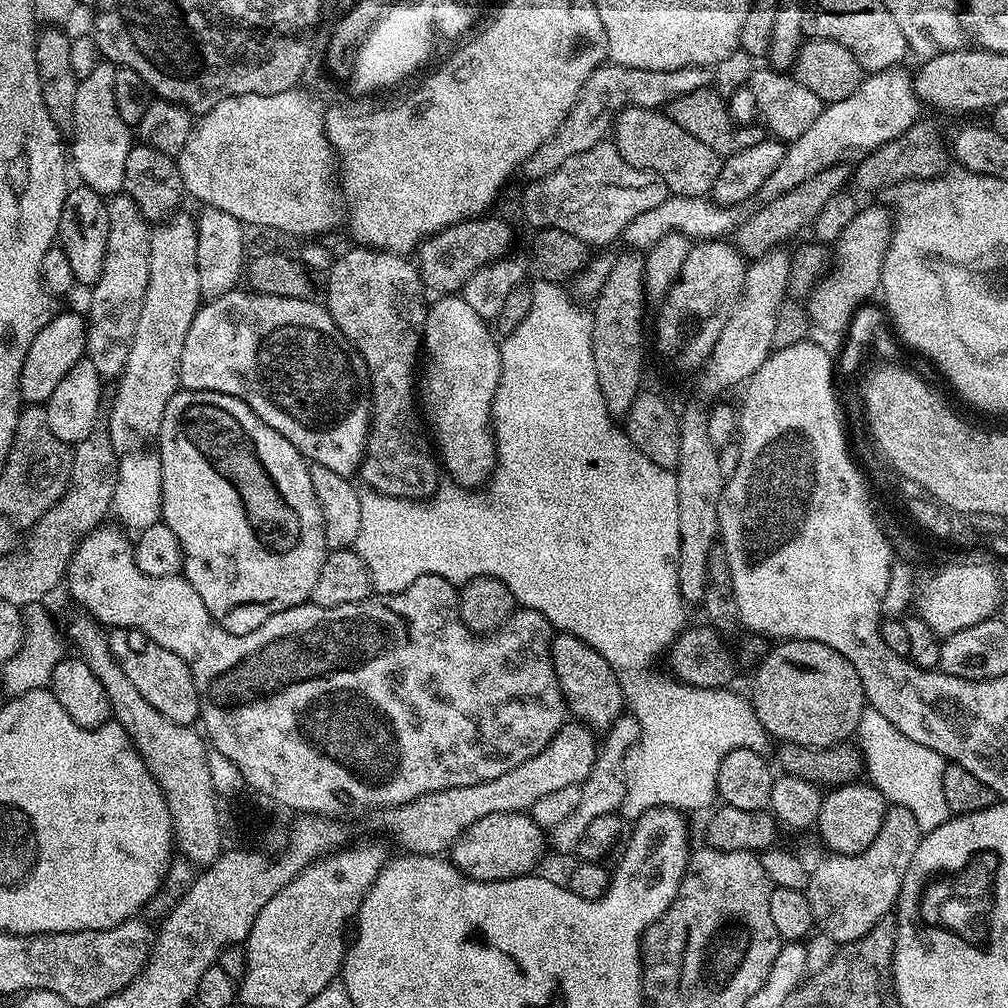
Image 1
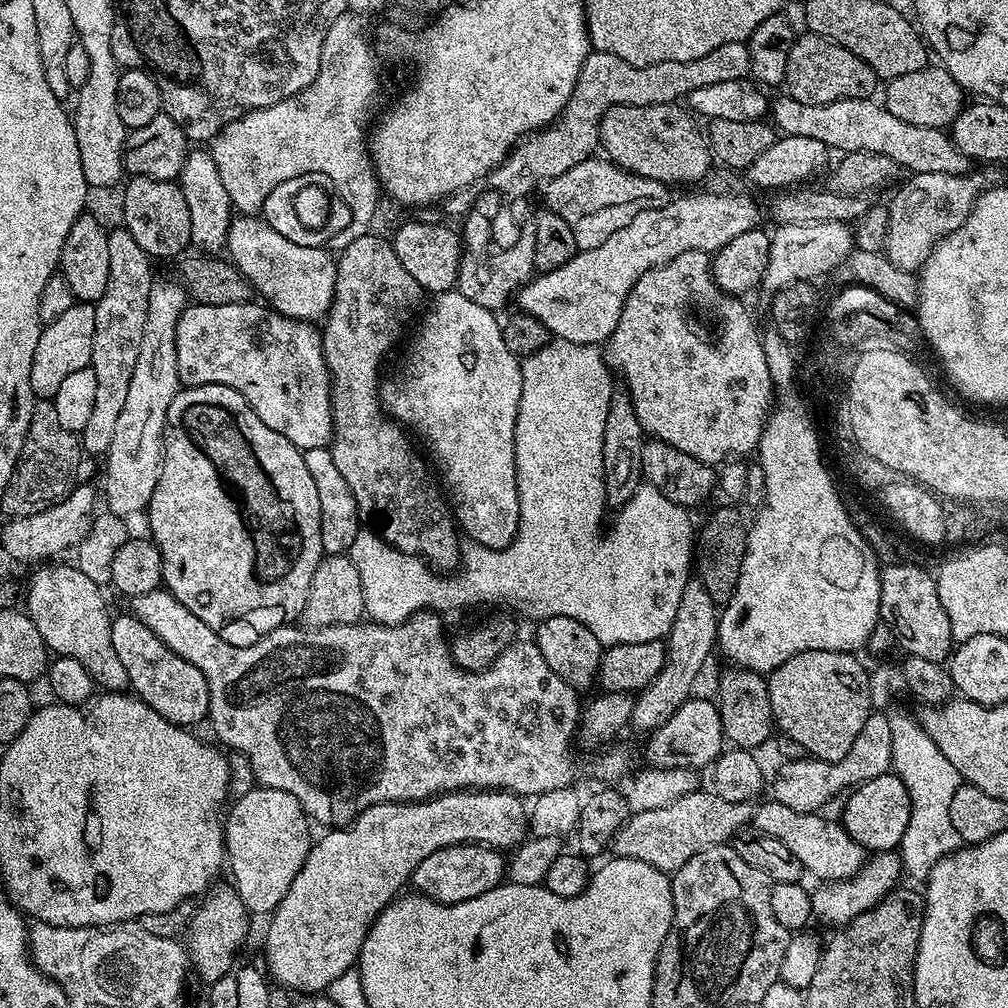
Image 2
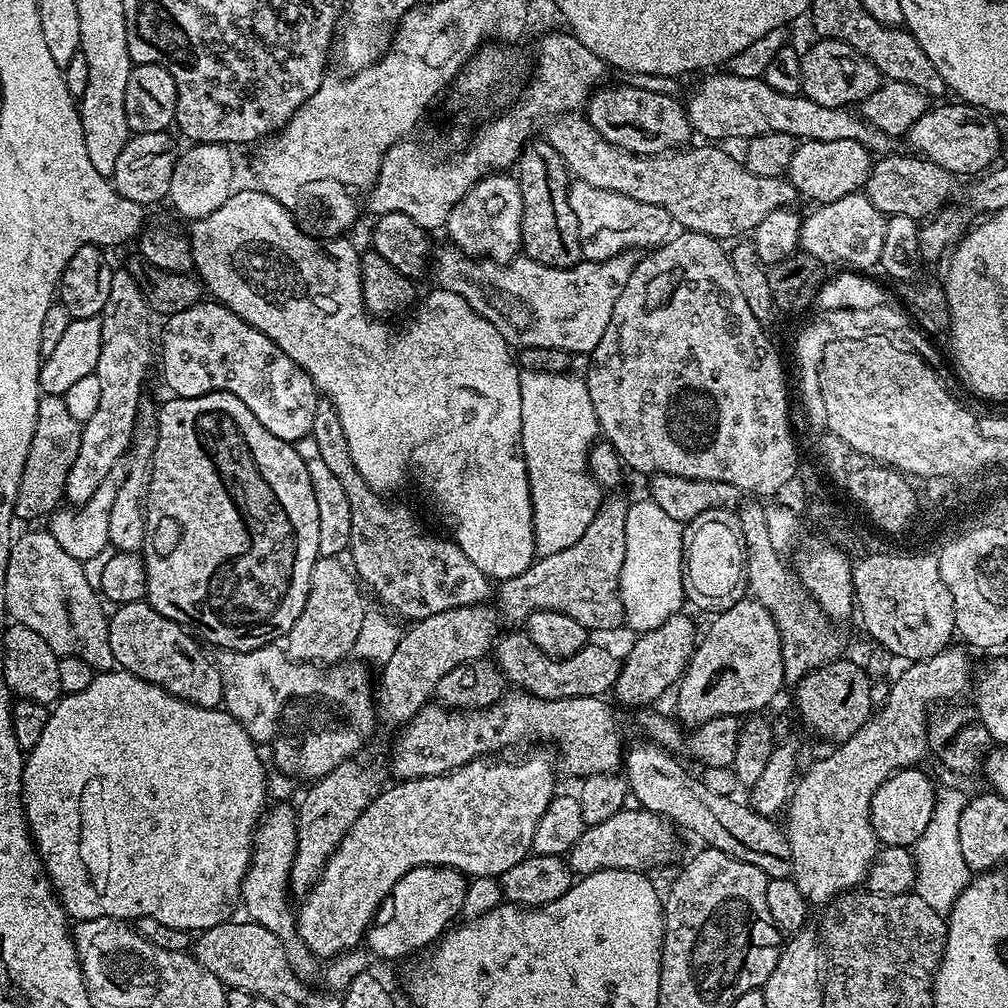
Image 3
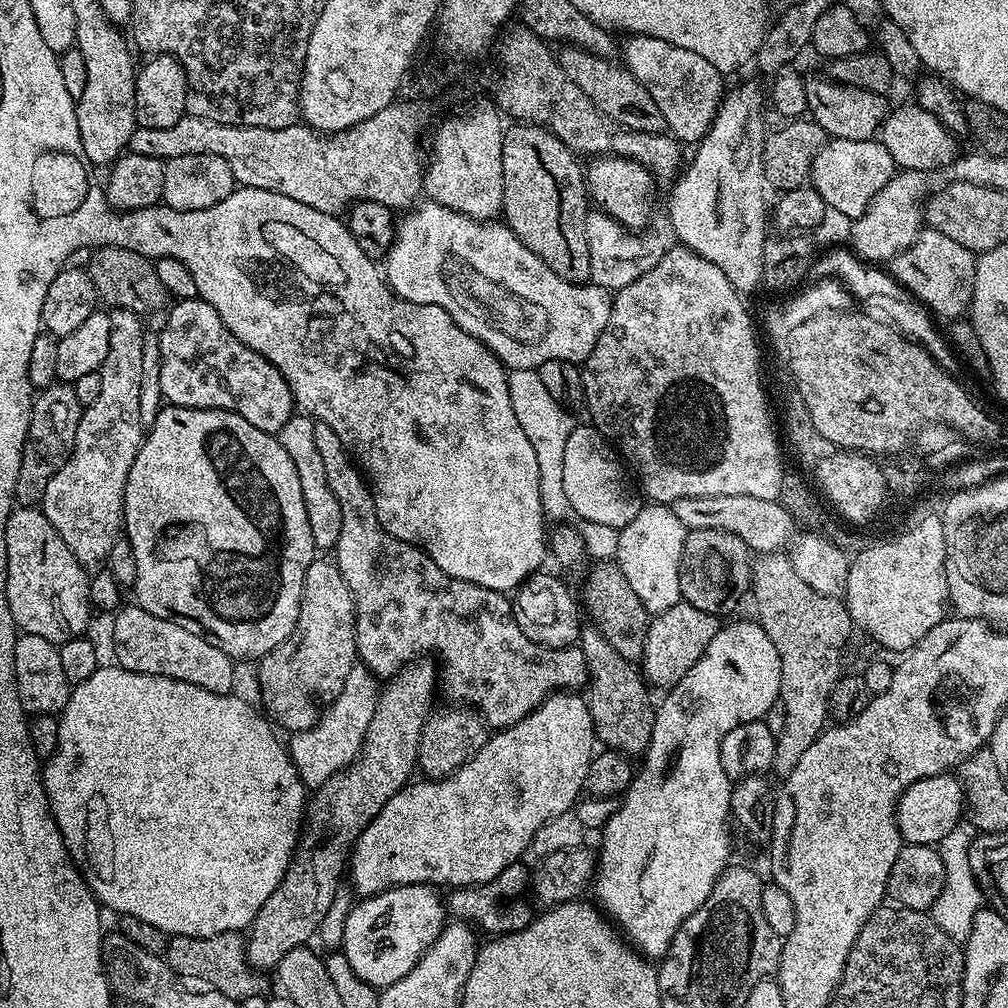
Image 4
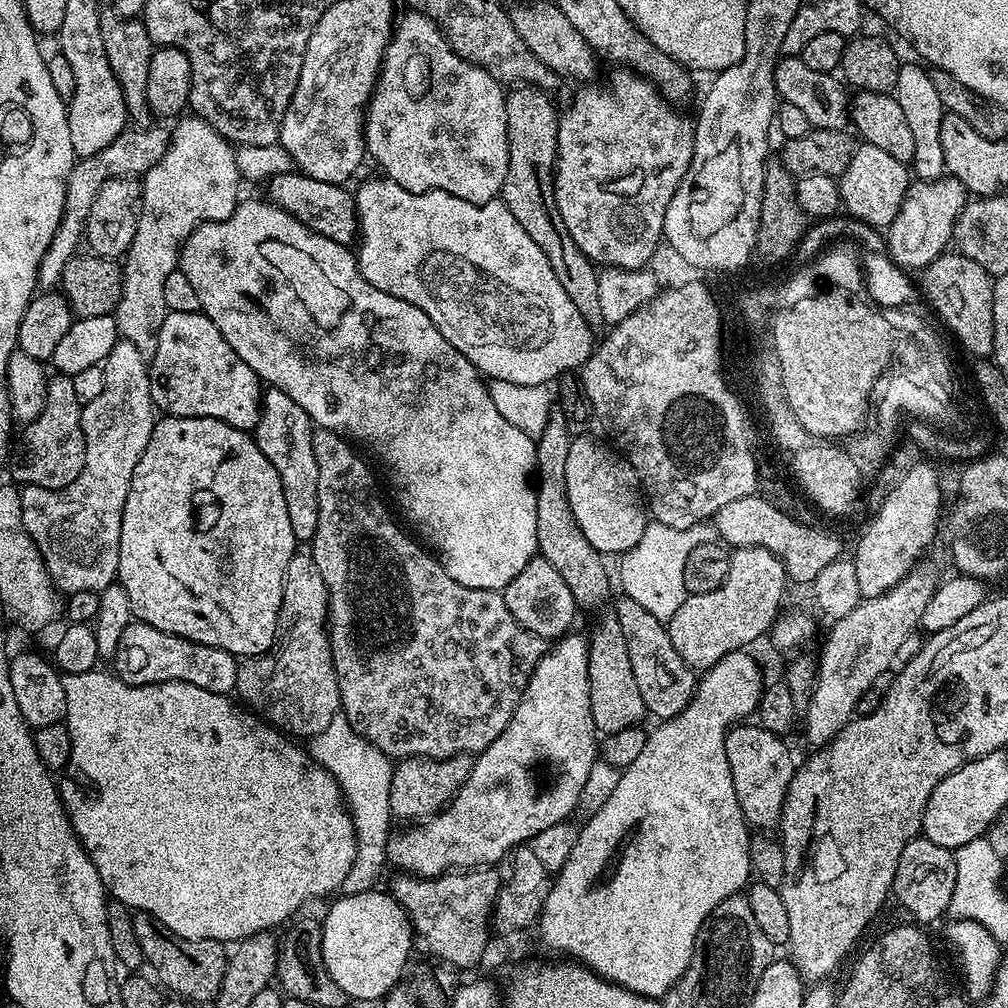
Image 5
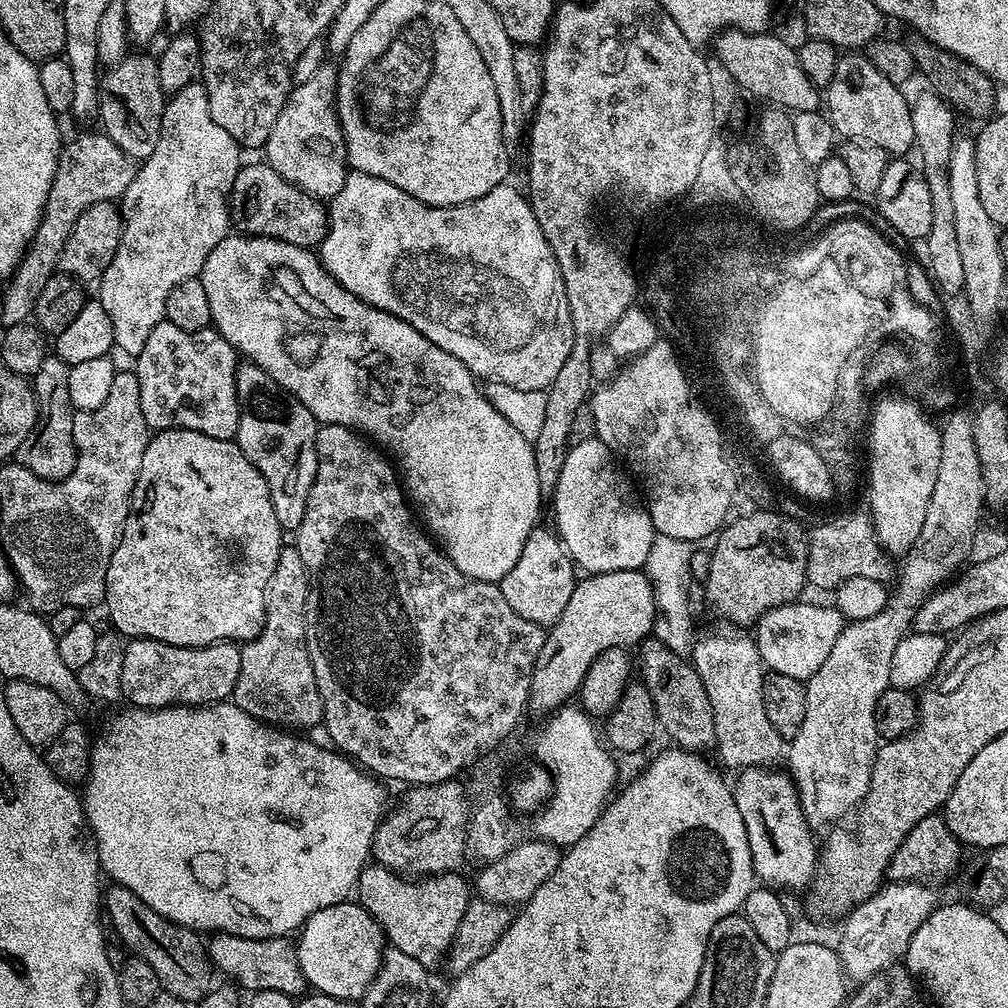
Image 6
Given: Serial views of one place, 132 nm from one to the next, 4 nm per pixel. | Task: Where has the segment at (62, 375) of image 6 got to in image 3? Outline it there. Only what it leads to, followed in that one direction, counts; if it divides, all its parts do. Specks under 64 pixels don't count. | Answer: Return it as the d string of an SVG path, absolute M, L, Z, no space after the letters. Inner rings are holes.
M41 395L30 454L26 454L26 466L22 470L22 478L18 486L14 513L17 521L36 520L44 515L47 517L61 507L65 499L66 478L74 466L74 458L78 458L81 427L81 421L71 416L62 396Z

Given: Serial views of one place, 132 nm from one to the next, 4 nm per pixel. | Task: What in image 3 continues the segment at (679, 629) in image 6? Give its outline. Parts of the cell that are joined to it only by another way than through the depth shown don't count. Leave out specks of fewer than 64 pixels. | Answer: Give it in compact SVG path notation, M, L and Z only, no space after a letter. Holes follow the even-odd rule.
M650 498L629 503L626 514L626 562L620 575L620 597L624 607L624 624L633 628L633 633L649 632L654 626L662 626L671 616L685 607L684 594L684 524L665 514L662 506Z

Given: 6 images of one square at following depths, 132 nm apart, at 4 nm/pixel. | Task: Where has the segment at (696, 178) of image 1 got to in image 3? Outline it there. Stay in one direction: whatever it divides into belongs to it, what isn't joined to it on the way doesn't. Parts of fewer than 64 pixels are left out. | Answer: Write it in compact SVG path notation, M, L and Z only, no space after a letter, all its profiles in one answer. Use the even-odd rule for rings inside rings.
M625 82L619 84L617 88L604 86L593 91L586 105L588 120L594 126L594 130L598 130L602 138L606 138L606 142L639 156L657 156L660 152L683 149L691 141L688 139L694 136L694 129L692 123L688 121L688 109L677 97L638 89Z

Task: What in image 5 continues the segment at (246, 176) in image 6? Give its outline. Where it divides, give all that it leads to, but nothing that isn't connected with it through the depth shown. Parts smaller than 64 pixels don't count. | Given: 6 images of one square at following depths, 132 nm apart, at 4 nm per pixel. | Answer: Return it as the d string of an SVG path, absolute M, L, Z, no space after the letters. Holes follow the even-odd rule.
M299 170L285 172L277 176L267 185L267 199L286 210L298 222L302 222L310 230L322 234L339 244L355 245L360 230L360 219L356 213L356 198L349 189L342 184L318 182L318 178L305 176Z

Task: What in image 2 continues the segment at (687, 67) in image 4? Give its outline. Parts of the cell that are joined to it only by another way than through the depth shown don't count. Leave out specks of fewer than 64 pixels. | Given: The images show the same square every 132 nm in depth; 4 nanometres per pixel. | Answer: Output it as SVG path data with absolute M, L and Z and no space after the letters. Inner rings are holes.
M781 94L770 104L770 120L785 136L798 138L814 138L814 142L822 142L829 150L837 153L873 152L886 154L901 169L915 174L958 174L969 171L970 161L962 150L952 141L945 129L930 126L910 126L910 122L902 122L895 114L884 107L883 103L869 98L846 98L829 104L811 104L798 102L792 96Z

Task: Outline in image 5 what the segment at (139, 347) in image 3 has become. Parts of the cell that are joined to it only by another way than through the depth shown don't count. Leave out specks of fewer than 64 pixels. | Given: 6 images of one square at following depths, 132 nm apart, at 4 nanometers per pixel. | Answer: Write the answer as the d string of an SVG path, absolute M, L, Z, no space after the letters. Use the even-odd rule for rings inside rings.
M117 339L114 350L103 362L106 383L102 394L89 404L81 407L82 434L86 438L86 462L82 474L64 488L43 488L42 486L23 485L20 488L22 502L22 522L30 538L38 546L46 562L46 570L61 593L71 594L78 590L90 590L100 593L116 580L118 570L118 546L122 534L122 510L126 506L126 494L130 490L130 478L146 442L158 419L157 409L150 398L149 361L134 347L134 342Z

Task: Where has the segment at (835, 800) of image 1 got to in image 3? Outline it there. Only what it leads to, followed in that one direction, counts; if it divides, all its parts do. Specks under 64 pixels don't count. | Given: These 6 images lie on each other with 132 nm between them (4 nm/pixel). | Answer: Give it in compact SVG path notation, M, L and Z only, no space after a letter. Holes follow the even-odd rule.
M913 766L911 768L901 768L899 772L893 772L882 786L872 795L872 805L870 806L870 822L876 835L877 841L884 846L902 846L912 848L922 838L922 830L926 830L926 825L930 823L930 816L934 814L936 806L937 785L932 785L932 780L923 772L923 767Z

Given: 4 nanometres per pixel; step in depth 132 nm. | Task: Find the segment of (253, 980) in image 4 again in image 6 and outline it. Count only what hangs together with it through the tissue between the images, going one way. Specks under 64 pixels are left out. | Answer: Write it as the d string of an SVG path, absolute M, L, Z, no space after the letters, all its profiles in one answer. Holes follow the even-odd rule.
M112 884L109 889L103 893L102 908L110 928L112 923L117 938L132 951L129 953L146 961L150 970L158 974L161 989L174 998L189 1002L203 1000L214 987L214 969L201 933L162 918L162 914L158 914L158 910L150 910L134 890L126 890L121 884Z

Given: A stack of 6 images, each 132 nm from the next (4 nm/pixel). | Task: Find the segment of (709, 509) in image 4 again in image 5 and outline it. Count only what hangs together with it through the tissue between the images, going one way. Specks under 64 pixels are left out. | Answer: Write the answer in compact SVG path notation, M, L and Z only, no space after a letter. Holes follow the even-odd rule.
M763 495L756 498L738 498L738 502L729 502L722 506L714 517L716 535L725 545L733 549L758 546L770 550L784 563L788 579L793 585L811 585L813 580L830 566L830 562L841 559L840 540L832 532L821 526L799 524L794 518L782 514Z

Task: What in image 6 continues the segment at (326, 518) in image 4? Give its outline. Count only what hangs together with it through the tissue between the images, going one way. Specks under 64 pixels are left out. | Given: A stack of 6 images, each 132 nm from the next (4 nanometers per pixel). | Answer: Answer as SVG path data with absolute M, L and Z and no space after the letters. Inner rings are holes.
M244 362L237 367L236 393L240 421L234 439L242 454L246 454L266 478L278 526L285 533L295 534L298 526L302 526L302 518L306 518L306 498L310 498L310 486L316 477L318 422L298 398L278 386L278 382L257 364Z

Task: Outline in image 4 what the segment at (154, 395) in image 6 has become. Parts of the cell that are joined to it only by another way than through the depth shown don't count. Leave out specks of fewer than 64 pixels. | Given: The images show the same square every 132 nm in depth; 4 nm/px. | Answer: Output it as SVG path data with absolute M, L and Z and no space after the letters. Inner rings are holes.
M176 300L167 309L160 346L162 397L178 408L221 408L238 414L258 430L279 434L294 414L292 391L269 360L238 342L206 301Z

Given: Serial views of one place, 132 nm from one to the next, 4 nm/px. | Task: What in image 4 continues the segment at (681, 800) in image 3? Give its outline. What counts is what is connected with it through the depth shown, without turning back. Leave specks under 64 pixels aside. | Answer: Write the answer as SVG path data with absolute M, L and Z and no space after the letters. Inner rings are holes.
M584 626L580 630L578 646L588 668L586 699L592 727L596 729L597 741L605 749L621 754L643 753L650 742L656 708L648 697L650 691L641 669L633 661L622 658L614 646L595 626Z

